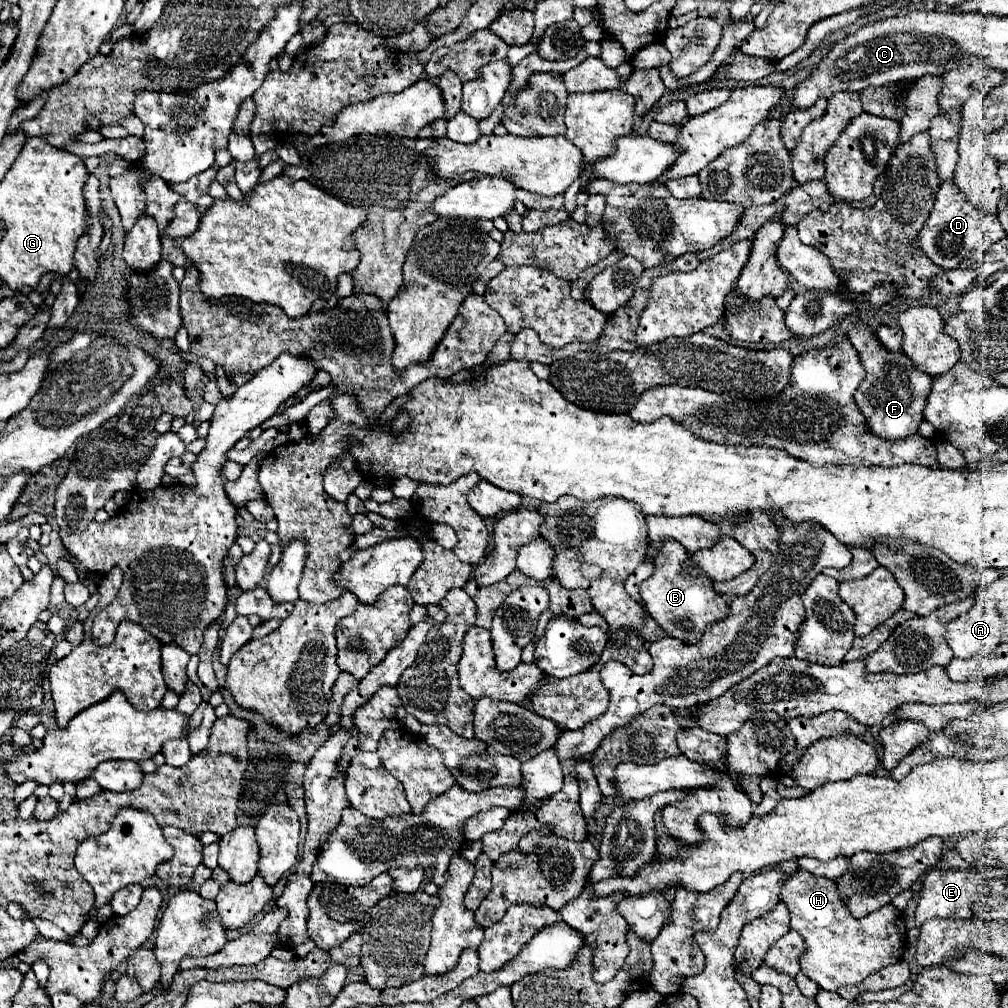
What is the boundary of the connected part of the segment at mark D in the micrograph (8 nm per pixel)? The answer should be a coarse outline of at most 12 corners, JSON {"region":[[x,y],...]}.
{"region":[[941,184],[915,244],[951,270],[1005,230]]}

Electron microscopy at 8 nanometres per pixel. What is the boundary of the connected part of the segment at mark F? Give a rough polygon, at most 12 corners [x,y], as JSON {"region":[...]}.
{"region":[[871,326],[849,340],[867,372],[853,394],[867,430],[913,436],[933,378]]}

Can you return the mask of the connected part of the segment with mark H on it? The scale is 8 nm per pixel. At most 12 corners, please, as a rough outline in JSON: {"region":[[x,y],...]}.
{"region":[[807,870],[783,884],[801,972],[859,986],[903,958],[893,904],[853,918],[837,884]]}

